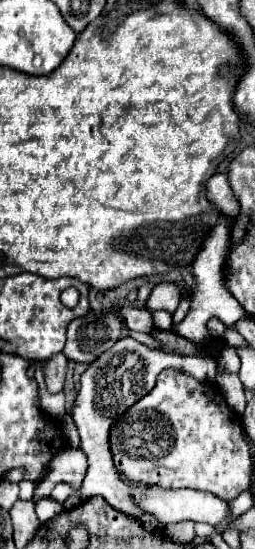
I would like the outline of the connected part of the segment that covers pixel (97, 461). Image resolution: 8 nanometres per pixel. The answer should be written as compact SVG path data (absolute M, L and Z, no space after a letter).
M123 337L119 339L109 351L105 351L97 361L89 365L89 369L81 375L81 387L75 395L71 419L79 431L81 437L81 449L85 451L88 460L88 469L81 485L81 493L85 499L101 495L113 509L129 515L135 519L147 533L163 531L163 523L159 523L153 515L147 515L139 511L137 503L133 501L131 487L121 479L119 471L115 469L111 445L109 445L109 431L115 425L115 421L139 399L143 399L153 387L159 371L173 367L179 371L187 371L187 375L193 375L199 381L215 381L217 363L208 352L197 351L195 355L177 355L177 353L165 353L145 347L143 343Z

